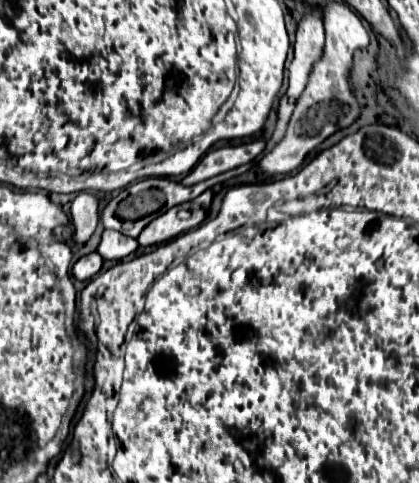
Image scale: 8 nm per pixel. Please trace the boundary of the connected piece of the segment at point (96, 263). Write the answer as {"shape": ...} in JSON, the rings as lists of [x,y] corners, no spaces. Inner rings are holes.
{"shape":[[[92,252],[92,254],[86,254],[82,256],[76,264],[74,264],[74,276],[78,280],[88,280],[92,276],[96,276],[102,268],[102,256],[98,252]]]}

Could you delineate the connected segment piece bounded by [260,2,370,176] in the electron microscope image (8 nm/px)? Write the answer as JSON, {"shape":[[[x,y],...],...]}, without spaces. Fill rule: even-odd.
{"shape":[[[332,2],[324,8],[324,28],[326,28],[324,54],[312,68],[310,82],[296,104],[288,132],[282,138],[282,142],[260,160],[262,172],[270,176],[294,172],[310,150],[314,150],[320,142],[324,142],[336,130],[348,128],[362,112],[348,80],[352,70],[352,54],[356,48],[368,46],[370,42],[368,32],[362,26],[360,18],[346,4],[338,4],[338,2]]]}

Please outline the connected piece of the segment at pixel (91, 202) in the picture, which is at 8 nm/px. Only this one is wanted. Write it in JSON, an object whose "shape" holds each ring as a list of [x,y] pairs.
{"shape":[[[80,192],[74,202],[72,202],[72,230],[66,230],[64,238],[66,240],[76,240],[76,242],[88,242],[90,236],[94,234],[98,220],[100,220],[100,210],[98,210],[98,198],[92,192]]]}

